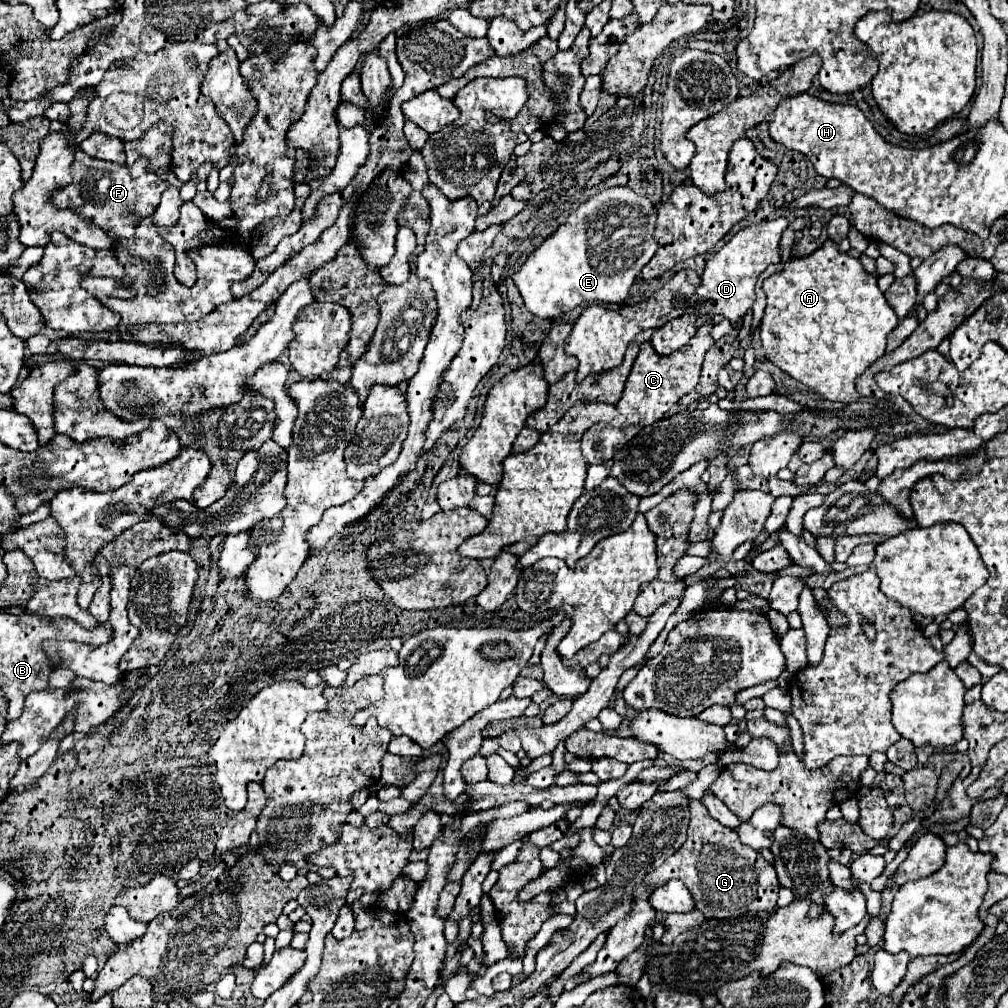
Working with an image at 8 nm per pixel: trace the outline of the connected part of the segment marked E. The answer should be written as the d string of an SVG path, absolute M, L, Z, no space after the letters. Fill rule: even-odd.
M628 185L608 187L584 201L552 235L548 235L528 255L520 271L514 273L512 279L524 299L526 309L540 319L554 319L582 303L622 303L628 297L630 287L640 275L642 267L656 255L656 219L656 205L648 197L634 193L634 189Z

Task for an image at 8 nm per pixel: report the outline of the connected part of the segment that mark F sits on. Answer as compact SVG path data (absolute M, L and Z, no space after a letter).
M76 149L74 165L70 165L72 183L66 185L66 189L58 189L58 193L54 193L54 205L58 205L58 209L74 209L74 213L90 219L112 239L132 237L138 221L154 213L160 203L160 195L166 189L166 183L160 181L160 177L146 167L146 159L136 161L128 169L126 165L94 159L82 149Z

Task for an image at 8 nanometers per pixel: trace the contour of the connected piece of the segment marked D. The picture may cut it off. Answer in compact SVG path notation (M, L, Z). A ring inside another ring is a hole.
M786 217L764 219L732 235L732 239L724 247L720 247L720 251L716 251L712 259L706 263L706 269L702 273L702 285L692 305L694 313L698 317L724 315L732 325L736 325L754 303L754 285L758 281L758 275L770 263L780 261L780 239L786 227L788 227ZM698 301L708 301L708 303L698 303Z

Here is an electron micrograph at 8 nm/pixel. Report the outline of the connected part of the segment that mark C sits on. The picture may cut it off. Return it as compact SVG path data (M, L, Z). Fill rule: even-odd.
M706 323L698 327L696 335L678 351L672 355L658 355L650 341L640 343L640 353L632 365L632 371L628 375L624 393L620 401L616 403L616 409L620 415L612 423L594 423L582 437L582 453L588 463L608 463L618 449L622 449L644 425L654 423L656 419L662 419L666 411L678 403L678 399L686 393L690 393L700 377L700 367L702 367L702 357L714 343L710 339L712 325Z

